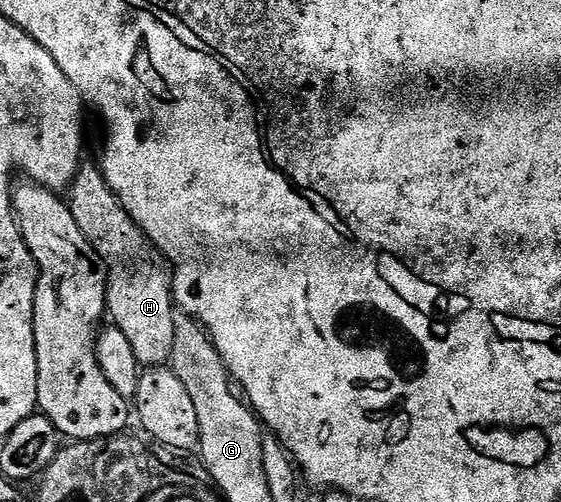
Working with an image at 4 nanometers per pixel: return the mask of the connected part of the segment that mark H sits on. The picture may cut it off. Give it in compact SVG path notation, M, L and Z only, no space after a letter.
M83 165L79 169L68 191L68 205L72 216L76 216L76 224L80 224L80 232L96 248L110 273L106 305L109 317L114 317L113 325L128 336L128 344L132 344L132 352L136 352L136 360L143 367L166 366L174 357L176 340L174 275L170 262L135 224L124 204L108 188L97 165Z

